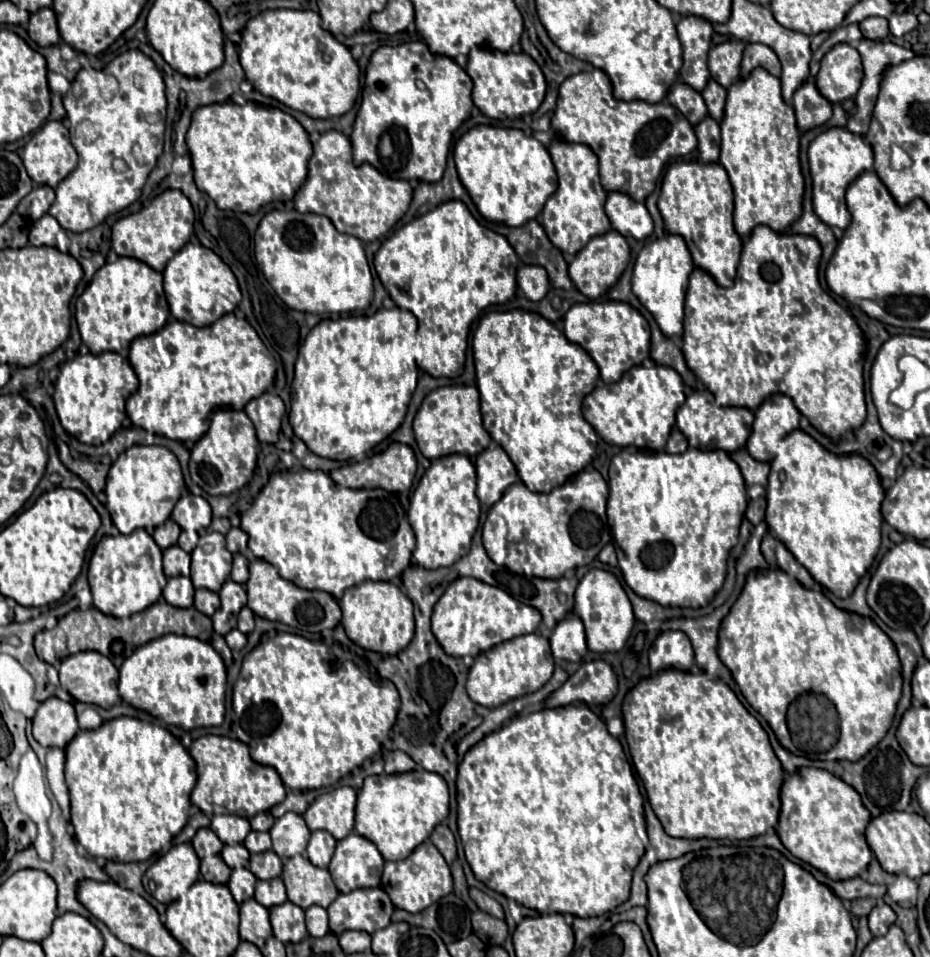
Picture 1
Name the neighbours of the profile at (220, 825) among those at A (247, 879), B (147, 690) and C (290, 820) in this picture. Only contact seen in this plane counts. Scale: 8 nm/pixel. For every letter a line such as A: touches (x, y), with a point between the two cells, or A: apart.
A: apart
B: apart
C: apart

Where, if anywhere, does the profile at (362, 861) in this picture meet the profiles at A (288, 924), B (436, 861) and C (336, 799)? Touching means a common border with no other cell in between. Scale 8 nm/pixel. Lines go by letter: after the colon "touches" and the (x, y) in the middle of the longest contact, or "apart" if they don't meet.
A: apart
B: touches (382, 872)
C: touches (345, 836)

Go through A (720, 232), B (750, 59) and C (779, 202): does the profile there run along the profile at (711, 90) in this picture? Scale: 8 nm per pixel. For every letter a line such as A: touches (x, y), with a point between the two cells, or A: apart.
A: apart
B: apart
C: touches (724, 105)

